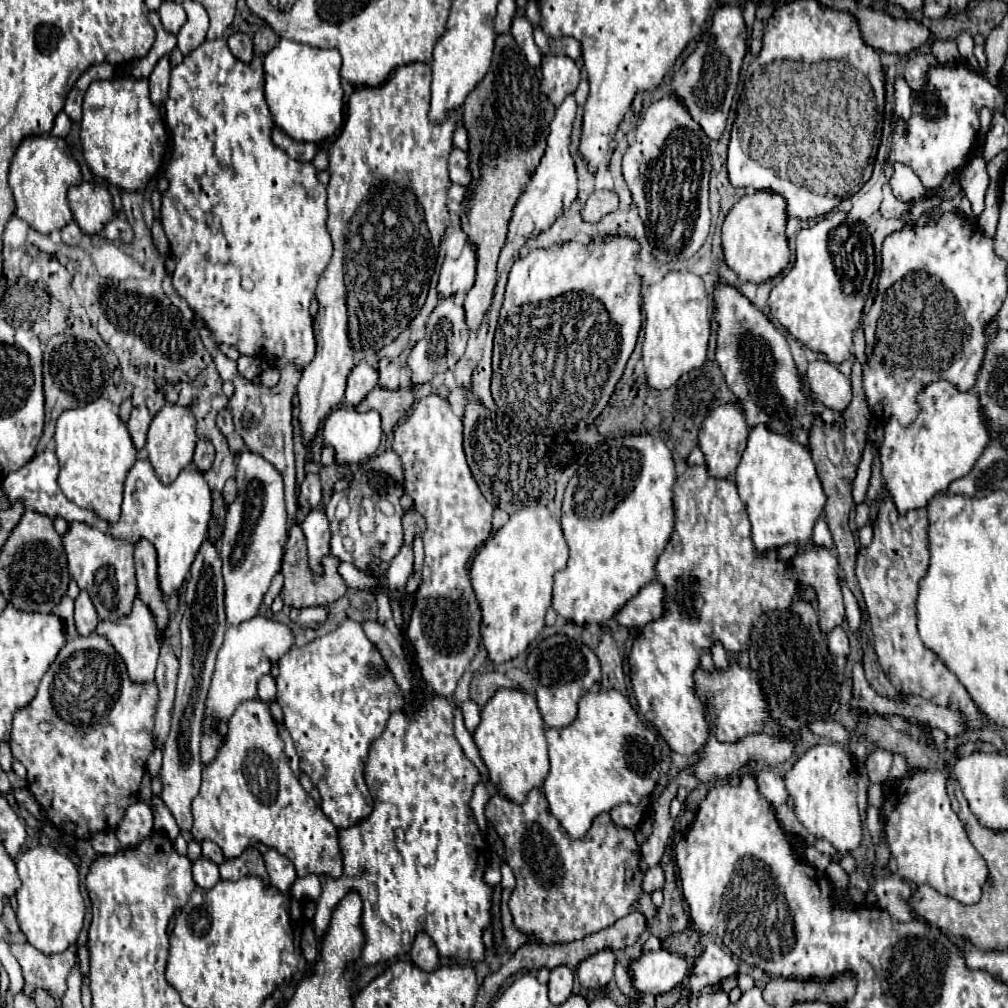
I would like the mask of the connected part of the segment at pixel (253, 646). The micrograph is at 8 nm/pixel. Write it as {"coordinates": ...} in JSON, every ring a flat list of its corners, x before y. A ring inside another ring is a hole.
{"coordinates":[[255,616,239,626,227,628,225,642,219,650,215,674,211,680,209,694,207,694,203,734,211,734,211,732,215,732,219,722,227,722,243,700,255,700,257,682,263,674,269,672,271,658,281,658,291,648,291,644,293,644,291,630,285,624,267,620,263,616]]}

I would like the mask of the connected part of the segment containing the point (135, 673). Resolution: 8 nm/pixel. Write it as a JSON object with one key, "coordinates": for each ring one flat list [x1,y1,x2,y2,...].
{"coordinates":[[137,598,133,602,133,612,129,616,119,618,119,622,107,622,101,620,97,624,95,630,99,636,105,636,109,640,109,644,121,654,125,666,127,666,127,674,133,682,153,682,155,680,155,664,159,660,159,642,155,638,155,624,153,624,153,614,149,612,149,608]]}

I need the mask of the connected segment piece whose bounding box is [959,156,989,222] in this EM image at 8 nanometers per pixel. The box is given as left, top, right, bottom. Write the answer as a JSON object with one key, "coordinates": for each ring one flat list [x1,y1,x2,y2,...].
{"coordinates":[[973,158,963,170,961,170,961,188,965,192,965,196,969,198,971,202,971,214,969,214,969,220,975,222,981,212,983,212,983,198,985,198,985,190,987,190,987,184,989,184,989,174,987,174,987,164,985,160,979,160]]}

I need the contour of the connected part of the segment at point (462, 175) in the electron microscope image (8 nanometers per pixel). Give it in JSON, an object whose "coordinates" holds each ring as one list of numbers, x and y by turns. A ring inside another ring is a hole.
{"coordinates":[[453,148,451,154,449,154,449,178,451,178,451,182,467,186,469,180,471,180,467,166,469,166,467,154,459,148]]}

